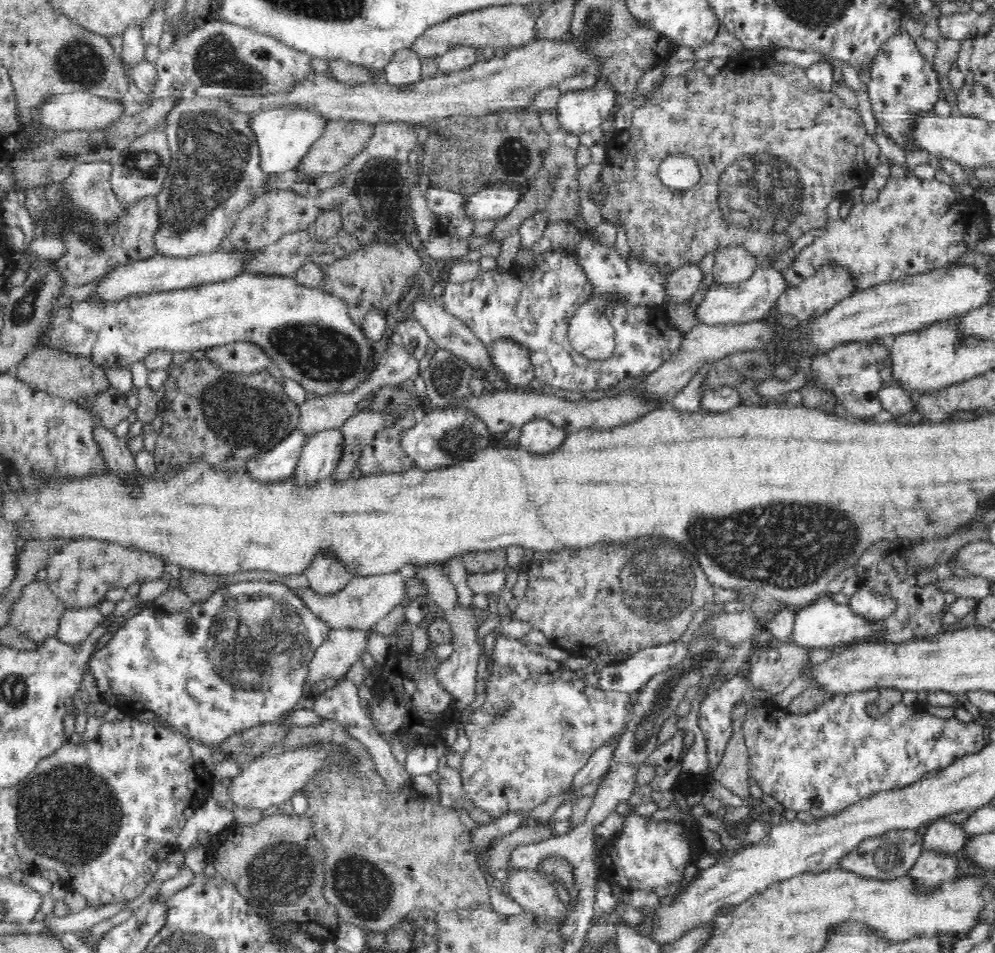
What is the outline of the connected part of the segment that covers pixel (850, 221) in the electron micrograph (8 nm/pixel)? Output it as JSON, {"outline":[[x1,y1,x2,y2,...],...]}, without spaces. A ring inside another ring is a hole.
{"outline":[[888,177,877,202,852,205,849,218,828,221,823,235,804,246,791,267,781,270,787,285,800,284,826,261,850,267,859,278,857,291,949,266,972,251,964,238,966,222,962,220,966,218,962,214,972,210,966,204,962,206,962,198,970,195,965,188,951,187,936,179]]}

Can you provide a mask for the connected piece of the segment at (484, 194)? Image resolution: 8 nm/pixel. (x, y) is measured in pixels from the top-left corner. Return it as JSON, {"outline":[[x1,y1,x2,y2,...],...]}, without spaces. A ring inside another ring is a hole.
{"outline":[[501,185,465,195,464,217,474,223,505,218,520,202,523,191,520,187]]}

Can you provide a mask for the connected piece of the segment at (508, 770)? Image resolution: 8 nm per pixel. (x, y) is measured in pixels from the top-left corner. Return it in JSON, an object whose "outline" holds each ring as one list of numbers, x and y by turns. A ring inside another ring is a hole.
{"outline":[[497,636,485,674,490,678,486,682,484,702,464,723,468,750,462,754,458,772,467,798,494,820,512,811,536,808,550,796,568,793,574,786,576,774,595,750,608,739,620,736,628,720,630,694,591,687,580,675,535,653,520,639]]}

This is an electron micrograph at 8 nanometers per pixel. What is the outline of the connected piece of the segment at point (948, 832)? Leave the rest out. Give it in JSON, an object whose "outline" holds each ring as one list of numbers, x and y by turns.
{"outline":[[940,817,928,825,924,834,922,852,932,849,942,853,957,853,958,850,963,849,967,838,966,831,960,823]]}

